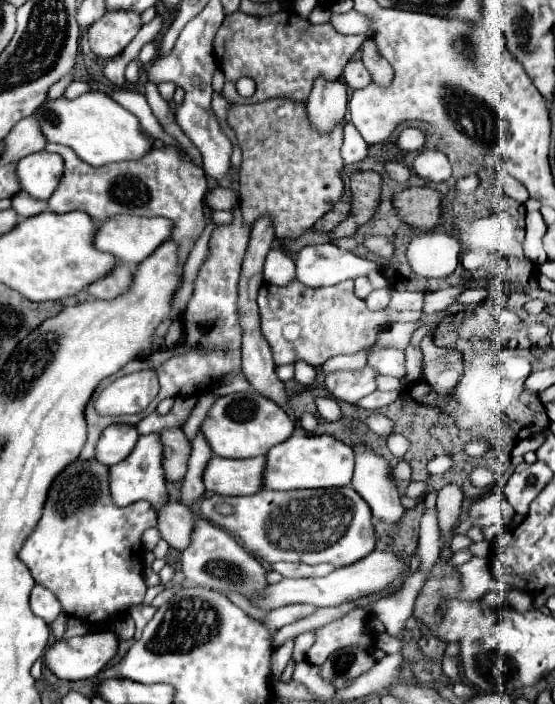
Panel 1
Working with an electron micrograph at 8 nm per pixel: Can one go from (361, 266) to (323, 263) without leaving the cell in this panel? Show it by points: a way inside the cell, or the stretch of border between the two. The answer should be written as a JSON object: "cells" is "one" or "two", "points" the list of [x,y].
{"cells":"one","points":[[342,267]]}

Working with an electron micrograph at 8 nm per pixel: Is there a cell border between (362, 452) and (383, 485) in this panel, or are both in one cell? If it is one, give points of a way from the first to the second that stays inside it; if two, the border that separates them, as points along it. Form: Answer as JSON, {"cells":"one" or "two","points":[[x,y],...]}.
{"cells":"one","points":[[377,469]]}

